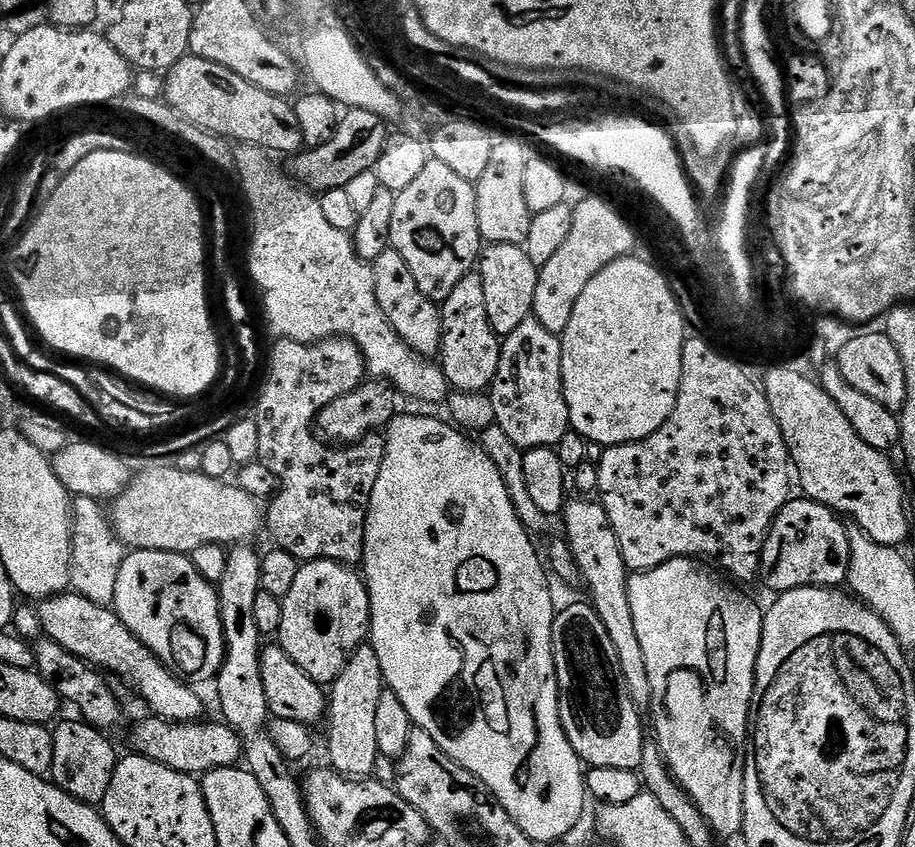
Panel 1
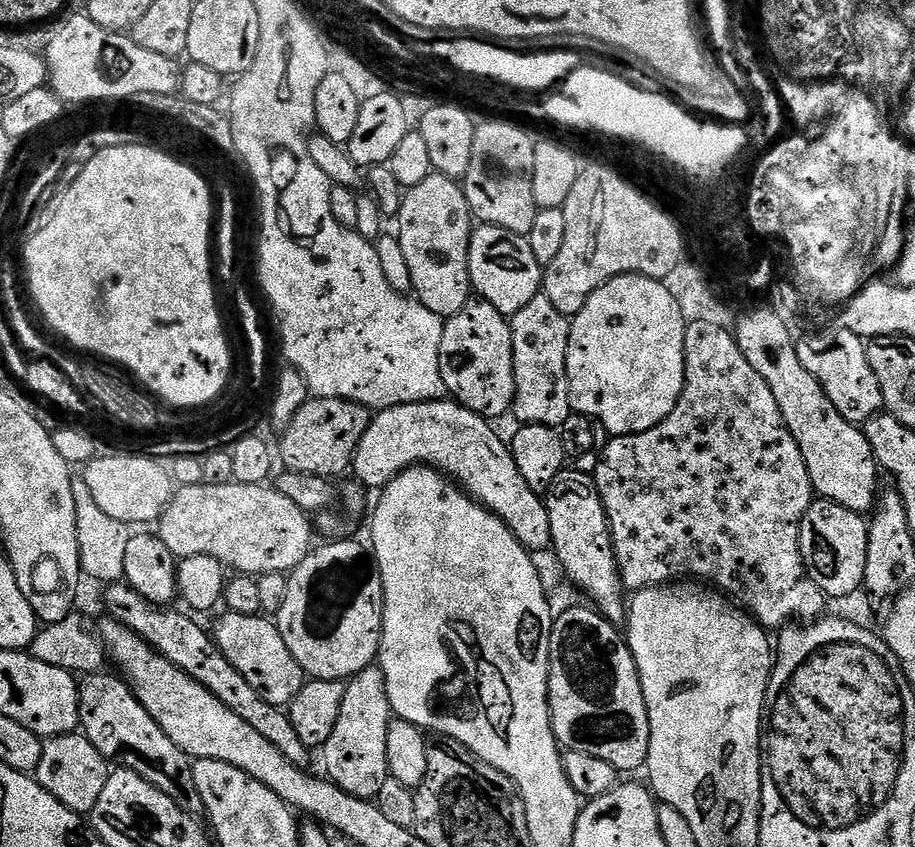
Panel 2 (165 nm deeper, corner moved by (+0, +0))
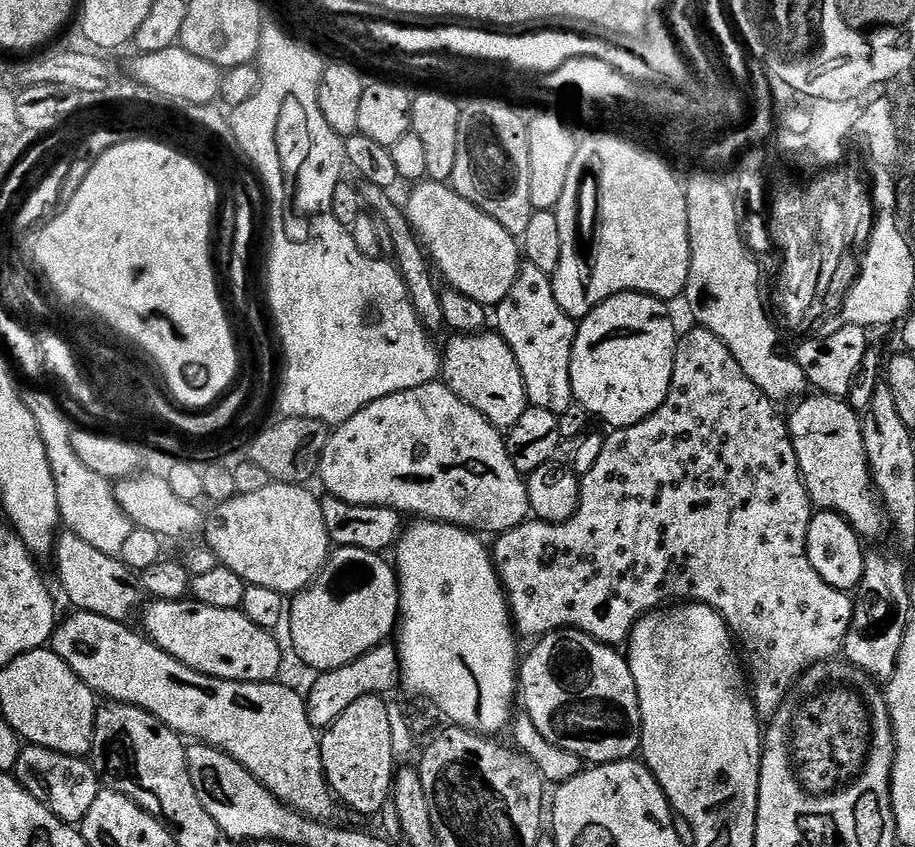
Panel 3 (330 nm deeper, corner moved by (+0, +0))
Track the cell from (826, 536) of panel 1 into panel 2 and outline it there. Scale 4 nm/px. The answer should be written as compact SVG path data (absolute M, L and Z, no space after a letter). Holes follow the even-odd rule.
M813 499L800 524L800 553L804 559L804 568L811 580L823 590L825 597L852 596L861 591L866 574L866 546L868 545L869 521L861 513L851 512L846 506L836 504L833 500Z

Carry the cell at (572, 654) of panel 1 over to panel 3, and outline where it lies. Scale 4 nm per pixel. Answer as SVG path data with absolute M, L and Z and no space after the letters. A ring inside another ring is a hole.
M579 628L549 632L533 644L518 668L518 700L538 726L538 734L554 747L595 765L633 759L642 748L642 725L627 659Z

